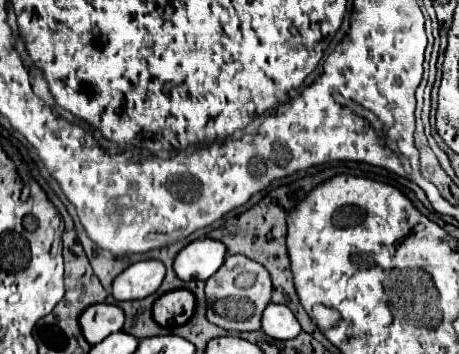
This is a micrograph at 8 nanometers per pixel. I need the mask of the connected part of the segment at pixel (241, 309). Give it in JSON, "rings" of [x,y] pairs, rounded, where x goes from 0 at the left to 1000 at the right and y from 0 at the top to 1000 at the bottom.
{"rings":[[[514,718],[514,723],[492,723],[488,757],[479,757],[471,780],[449,791],[444,825],[449,825],[453,910],[497,938],[549,938],[549,932],[566,932],[571,876],[588,859],[593,791],[571,746]]]}

